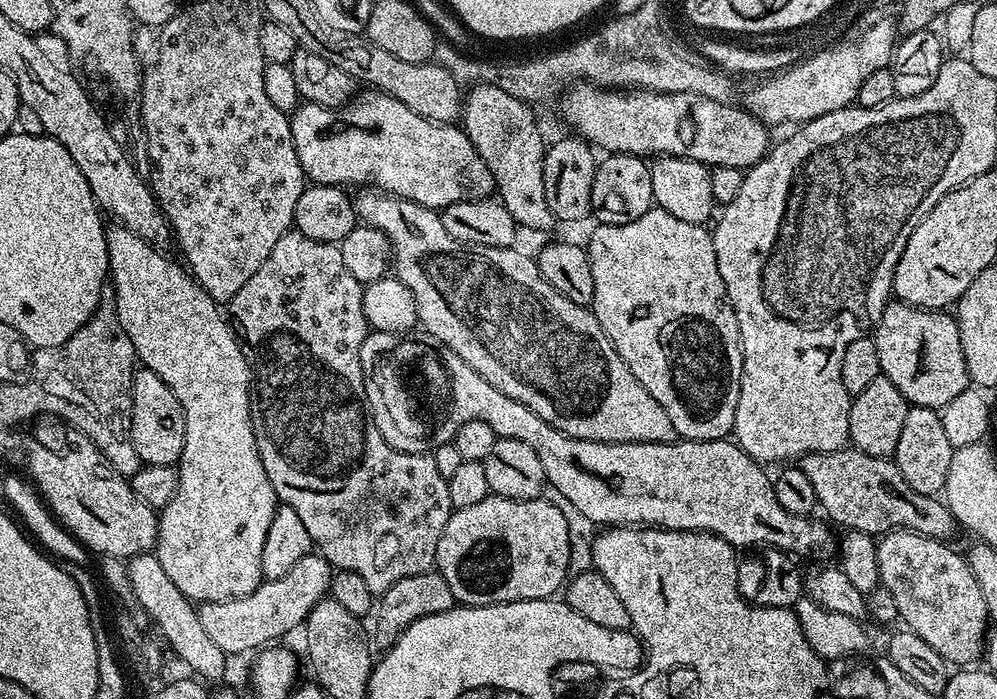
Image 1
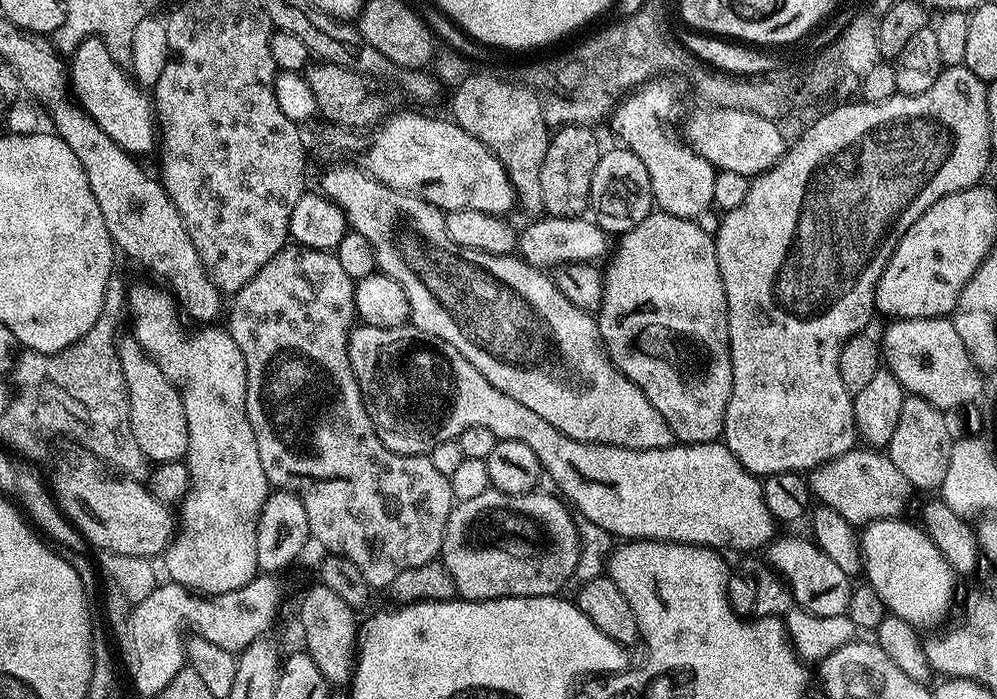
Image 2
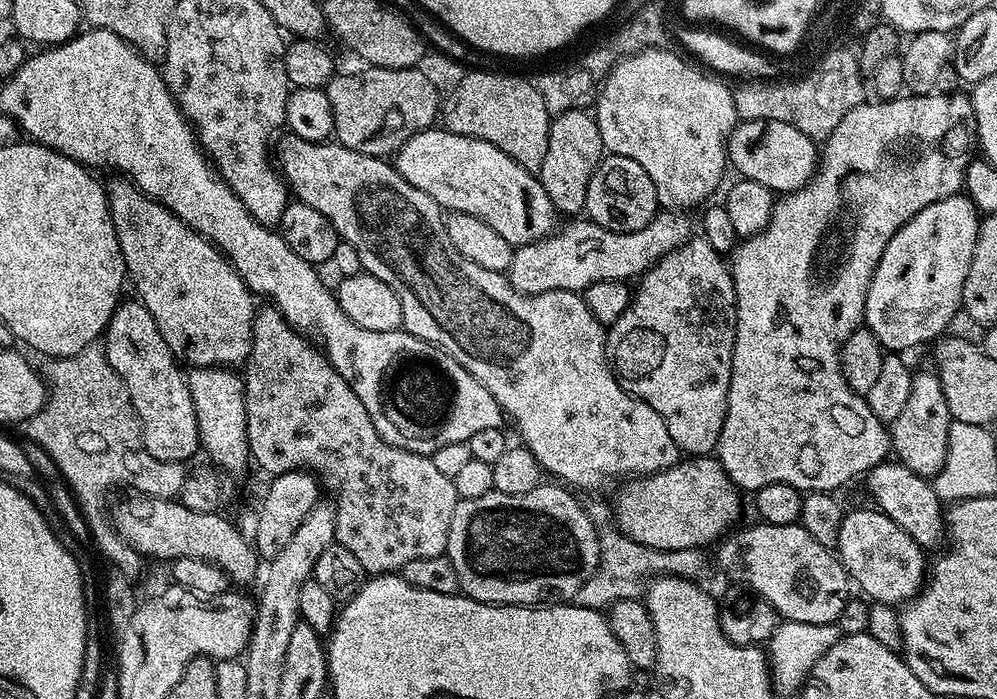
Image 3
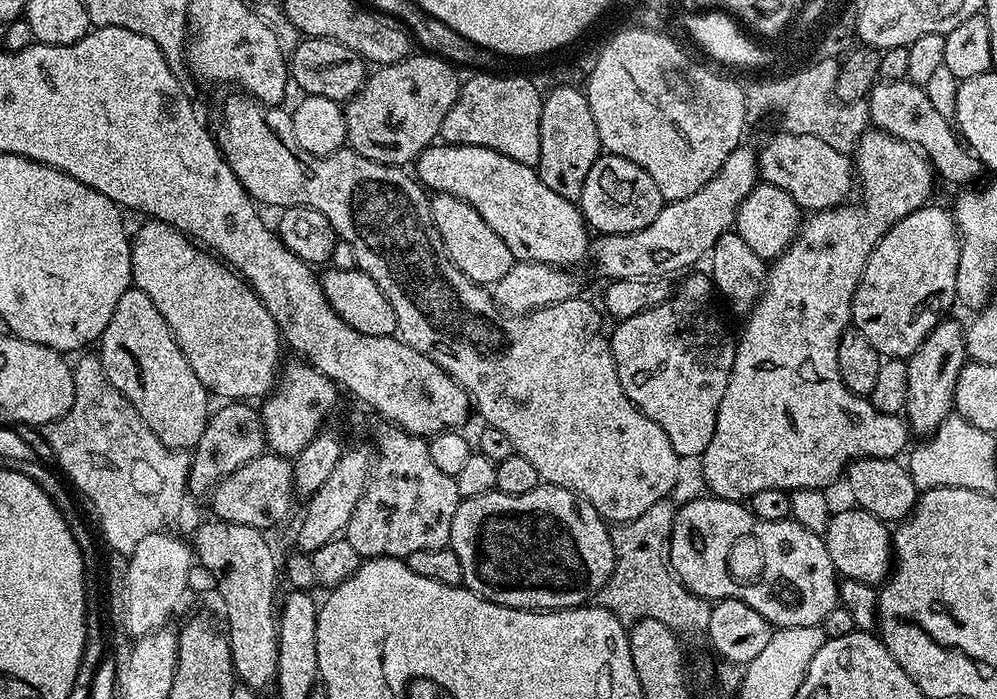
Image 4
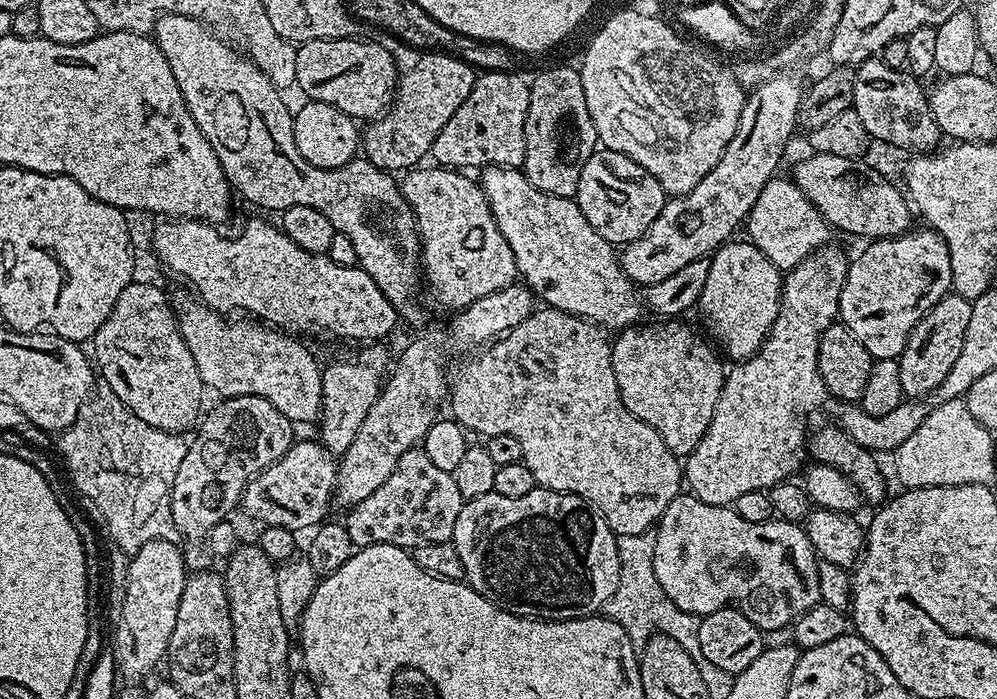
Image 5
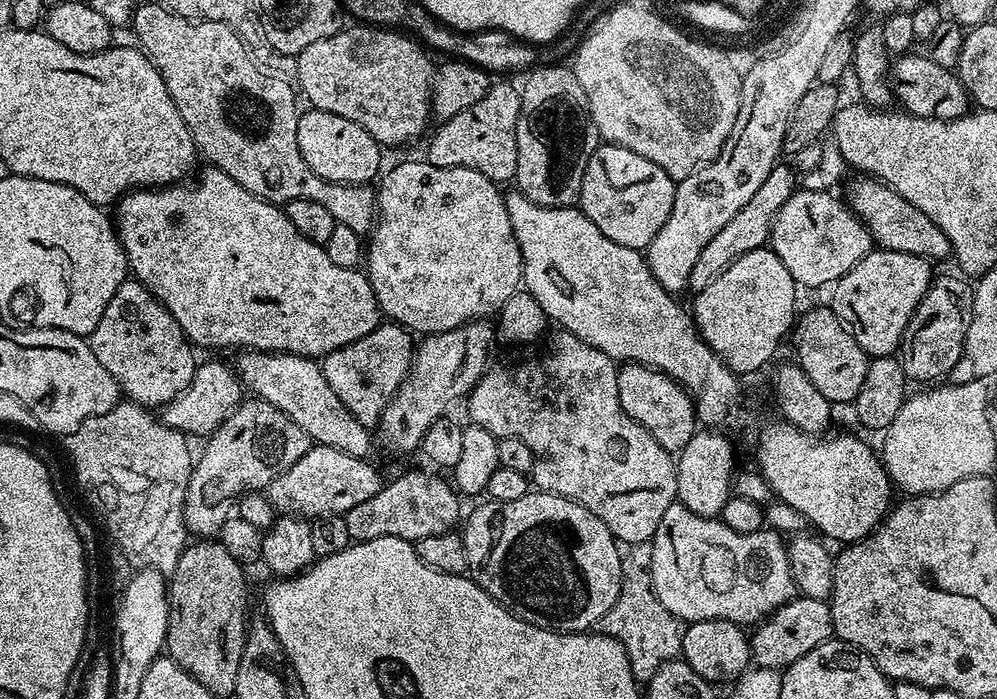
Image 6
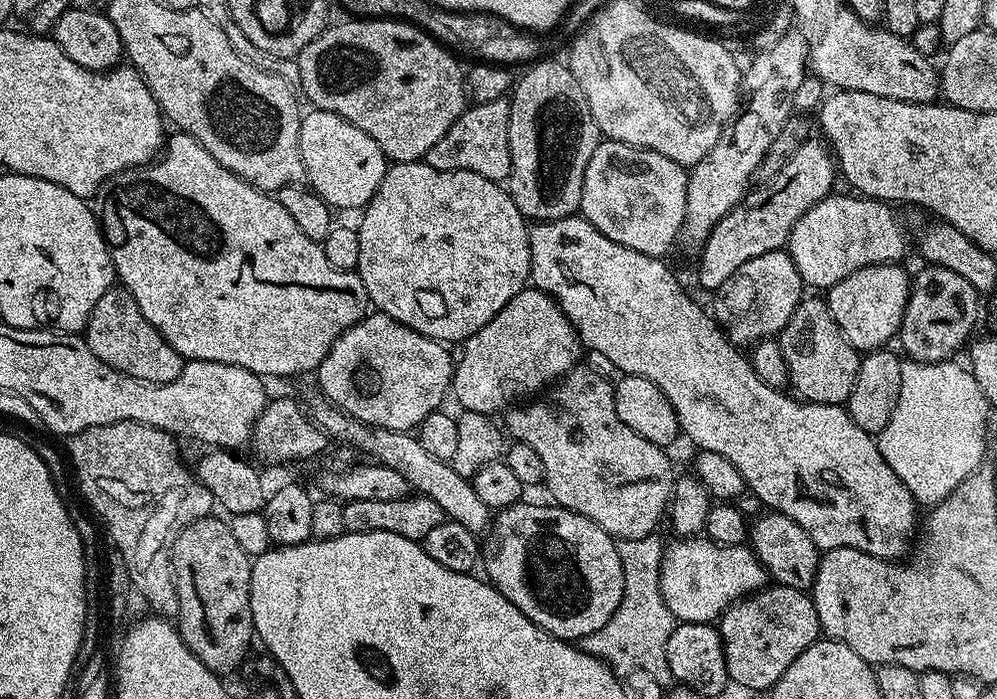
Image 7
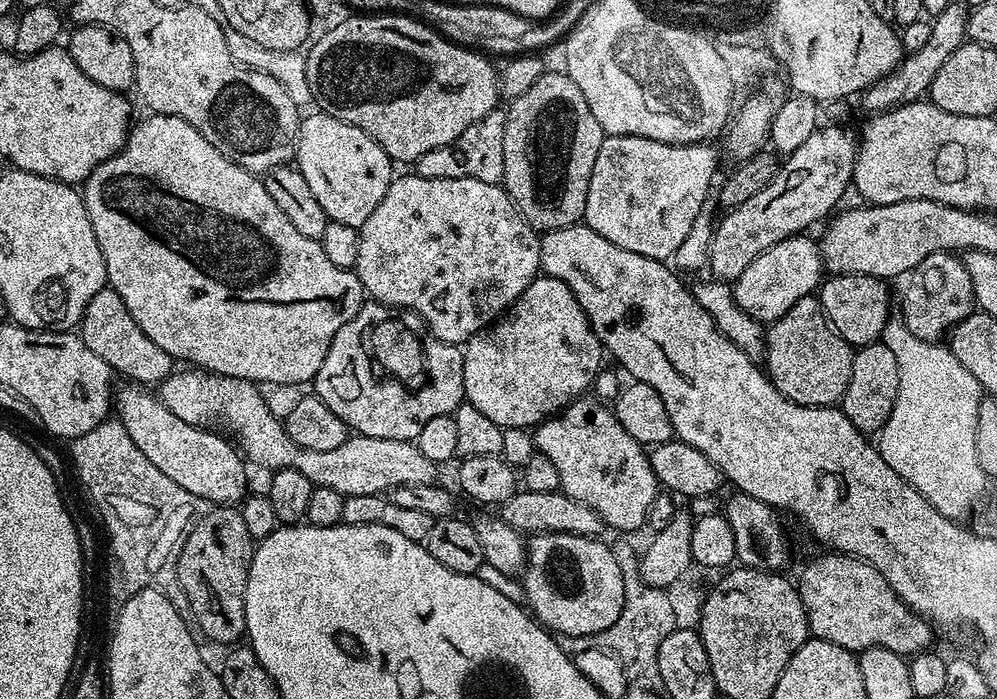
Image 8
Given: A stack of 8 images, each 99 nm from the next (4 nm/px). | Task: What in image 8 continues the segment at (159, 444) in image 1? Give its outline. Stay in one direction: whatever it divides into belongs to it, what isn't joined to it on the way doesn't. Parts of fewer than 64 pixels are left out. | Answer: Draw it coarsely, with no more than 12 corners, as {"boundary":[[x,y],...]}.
{"boundary":[[110,286],[90,298],[78,334],[141,386],[174,371]]}

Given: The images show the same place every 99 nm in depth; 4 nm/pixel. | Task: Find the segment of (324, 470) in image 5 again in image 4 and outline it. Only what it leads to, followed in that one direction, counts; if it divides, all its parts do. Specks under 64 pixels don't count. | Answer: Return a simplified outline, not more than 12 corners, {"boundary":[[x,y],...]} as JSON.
{"boundary":[[265,454],[210,489],[211,515],[269,530],[292,512],[292,460]]}

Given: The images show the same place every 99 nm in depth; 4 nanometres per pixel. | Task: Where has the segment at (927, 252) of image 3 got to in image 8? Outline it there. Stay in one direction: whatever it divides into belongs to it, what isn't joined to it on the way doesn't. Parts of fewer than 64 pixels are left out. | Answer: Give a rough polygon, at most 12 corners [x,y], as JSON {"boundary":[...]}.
{"boundary":[[829,275],[818,299],[853,346],[883,337],[894,300],[879,276]]}

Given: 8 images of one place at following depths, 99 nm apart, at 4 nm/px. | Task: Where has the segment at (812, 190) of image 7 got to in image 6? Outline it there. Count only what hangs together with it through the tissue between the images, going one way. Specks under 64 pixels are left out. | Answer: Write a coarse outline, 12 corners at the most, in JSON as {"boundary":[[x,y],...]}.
{"boundary":[[777,163],[750,202],[710,238],[690,270],[697,294],[740,256],[765,247],[797,191]]}

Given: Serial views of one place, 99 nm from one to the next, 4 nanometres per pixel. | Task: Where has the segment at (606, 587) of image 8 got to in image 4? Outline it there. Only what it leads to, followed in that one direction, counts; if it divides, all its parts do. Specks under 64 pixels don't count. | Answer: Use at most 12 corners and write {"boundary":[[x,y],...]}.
{"boundary":[[570,490],[461,499],[463,587],[521,610],[587,605],[616,565]]}

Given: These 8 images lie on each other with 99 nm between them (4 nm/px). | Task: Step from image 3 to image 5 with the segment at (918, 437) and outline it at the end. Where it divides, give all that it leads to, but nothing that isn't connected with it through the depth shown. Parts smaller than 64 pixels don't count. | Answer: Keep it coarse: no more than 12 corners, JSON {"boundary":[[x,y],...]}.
{"boundary":[[941,298],[899,356],[905,397],[942,386],[972,301]]}

